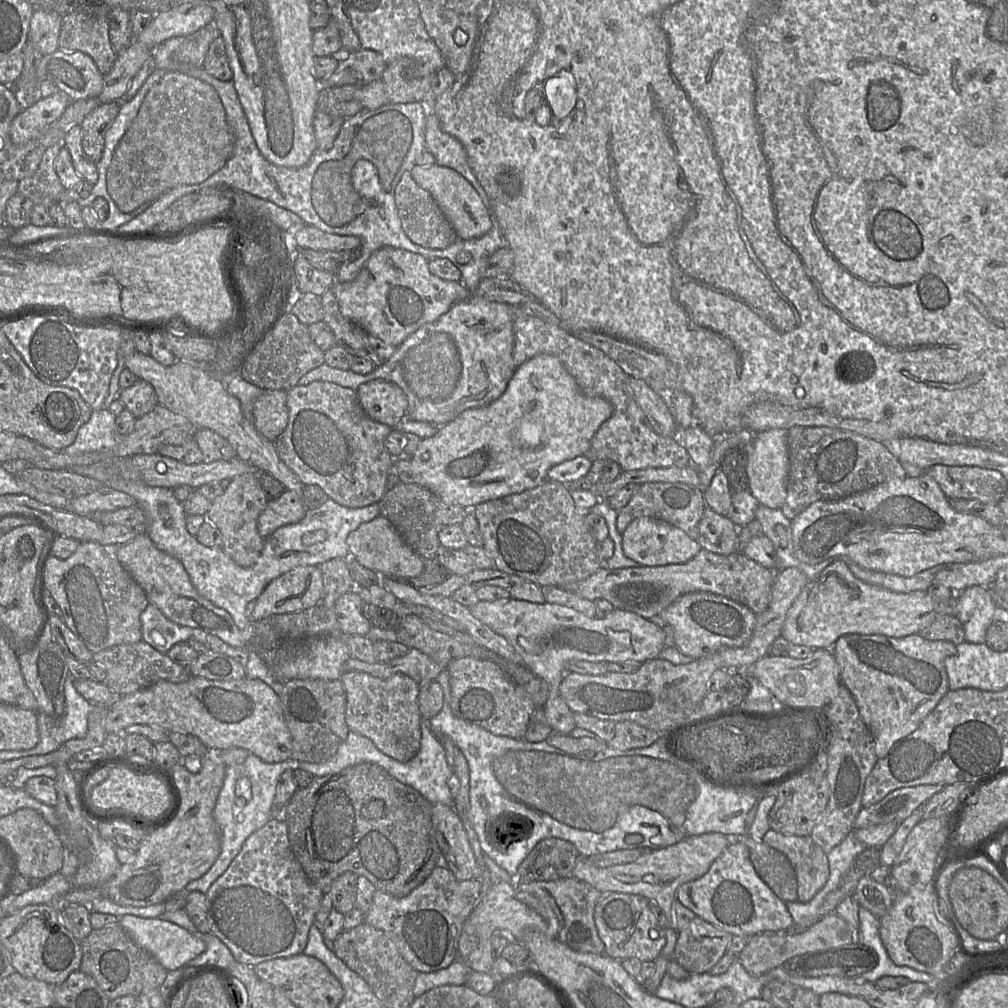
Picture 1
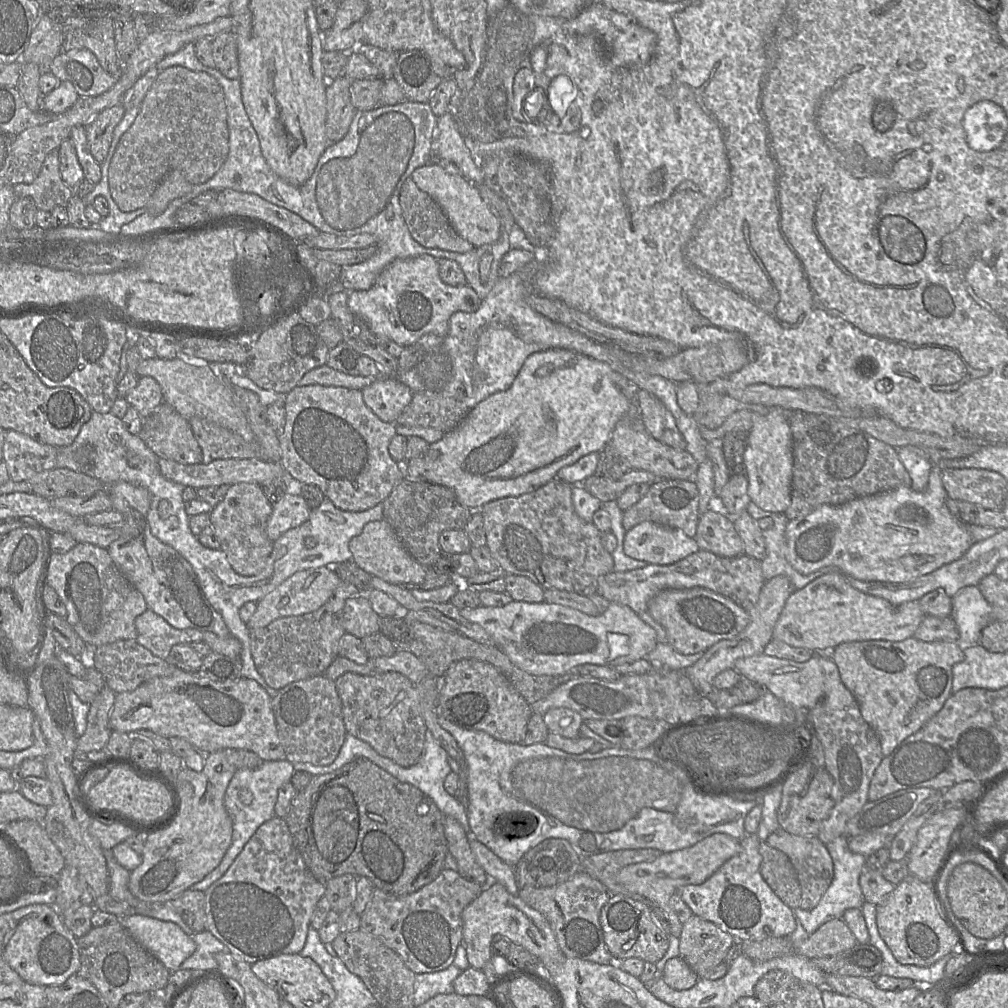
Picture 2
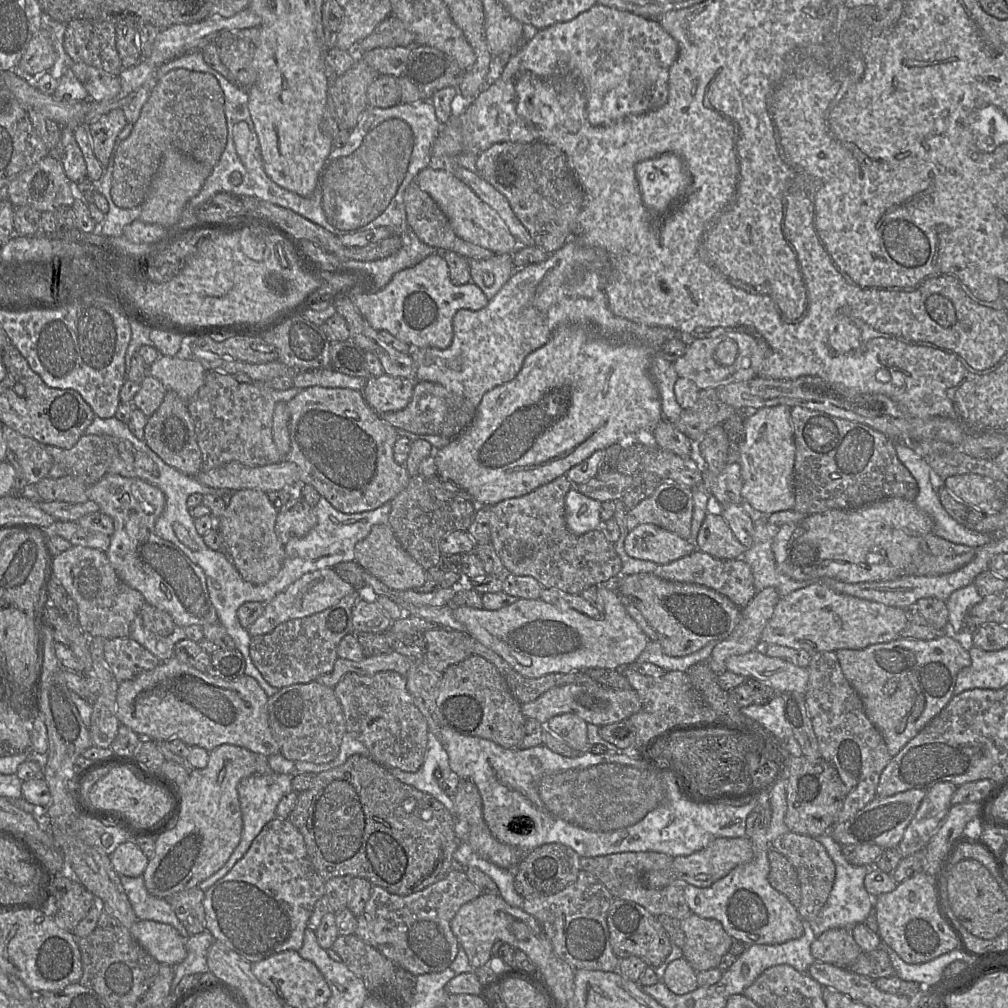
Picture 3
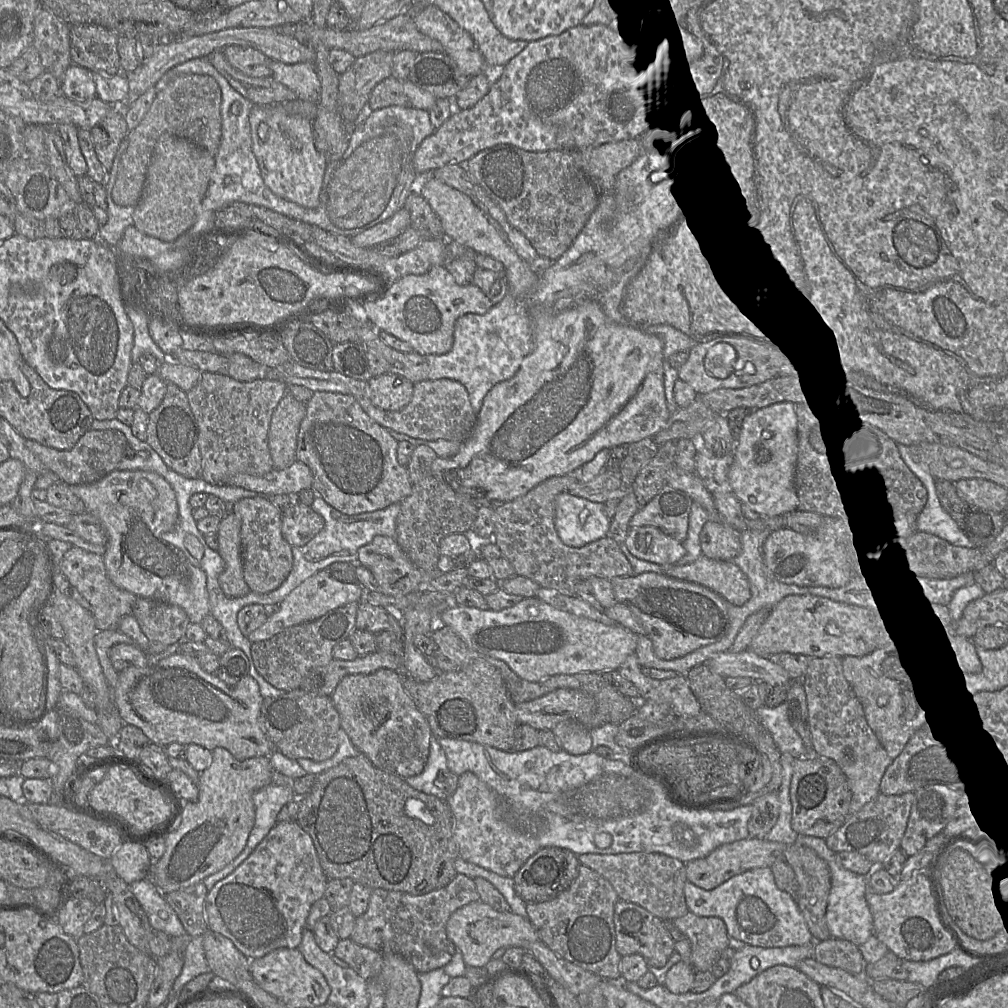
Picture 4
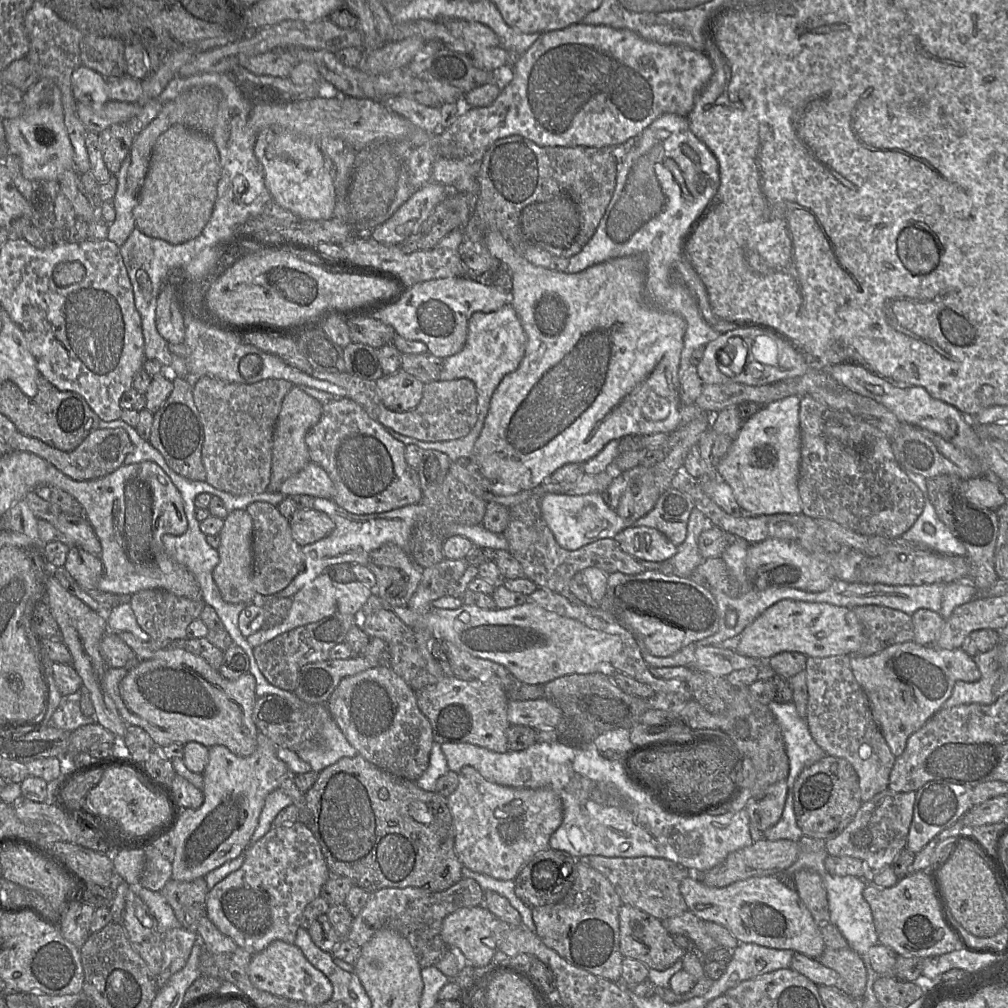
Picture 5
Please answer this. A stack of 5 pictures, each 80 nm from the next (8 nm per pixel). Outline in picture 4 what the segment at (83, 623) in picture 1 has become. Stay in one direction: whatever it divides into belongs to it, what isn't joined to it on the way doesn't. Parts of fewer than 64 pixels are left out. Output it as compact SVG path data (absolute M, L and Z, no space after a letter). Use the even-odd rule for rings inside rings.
M72 546L56 566L90 604L90 611L94 616L98 632L117 629L121 618L132 614L133 605L138 597L112 583L106 573L103 555Z

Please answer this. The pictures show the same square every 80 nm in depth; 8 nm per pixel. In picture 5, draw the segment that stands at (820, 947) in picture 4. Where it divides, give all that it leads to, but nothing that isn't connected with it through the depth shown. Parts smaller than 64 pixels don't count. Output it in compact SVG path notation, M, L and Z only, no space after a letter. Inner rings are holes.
M850 947L824 949L817 958L824 966L835 970L847 984L847 995L860 1001L866 988L867 972L862 958Z

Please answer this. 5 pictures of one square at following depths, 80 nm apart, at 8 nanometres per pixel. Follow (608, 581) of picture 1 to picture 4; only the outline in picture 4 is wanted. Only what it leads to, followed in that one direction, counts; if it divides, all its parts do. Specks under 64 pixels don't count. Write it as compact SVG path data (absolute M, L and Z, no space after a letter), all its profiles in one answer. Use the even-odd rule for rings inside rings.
M703 554L689 564L664 567L664 574L702 585L733 605L743 605L751 596L749 581L732 561L715 560Z

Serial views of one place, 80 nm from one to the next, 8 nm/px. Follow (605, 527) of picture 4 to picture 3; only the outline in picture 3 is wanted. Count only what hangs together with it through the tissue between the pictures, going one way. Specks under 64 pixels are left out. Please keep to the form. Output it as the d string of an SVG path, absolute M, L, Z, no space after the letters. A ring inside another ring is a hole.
M573 486L565 497L566 525L575 535L583 535L601 528L600 518L602 503L580 493Z

